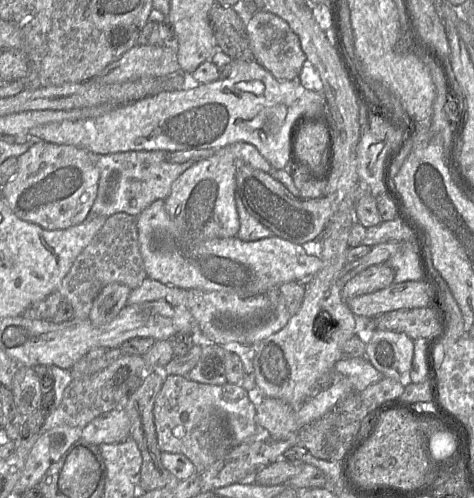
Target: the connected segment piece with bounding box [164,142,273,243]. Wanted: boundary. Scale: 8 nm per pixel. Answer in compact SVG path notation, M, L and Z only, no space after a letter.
M236 142L218 150L210 158L193 163L173 182L171 193L164 200L165 209L180 235L188 243L238 235L240 220L236 209L236 159L241 159L267 173L273 170L256 147L245 142Z

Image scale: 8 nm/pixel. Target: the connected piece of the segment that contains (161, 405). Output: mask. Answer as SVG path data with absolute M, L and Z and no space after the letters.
M165 376L163 386L155 399L153 416L161 452L186 456L196 468L196 472L208 469L227 455L234 445L254 439L259 435L256 406L248 397L248 391L241 385L229 382L223 385L211 385L192 381L188 376Z

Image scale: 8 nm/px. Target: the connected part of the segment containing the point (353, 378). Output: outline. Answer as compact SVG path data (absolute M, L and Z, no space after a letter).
M343 357L335 363L334 371L346 376L355 391L362 391L384 377L366 357Z

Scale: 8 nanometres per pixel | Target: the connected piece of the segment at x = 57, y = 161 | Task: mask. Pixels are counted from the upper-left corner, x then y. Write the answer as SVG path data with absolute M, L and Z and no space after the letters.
M35 140L17 159L17 172L2 187L1 197L17 217L47 230L67 229L85 221L99 182L99 170L88 151Z

